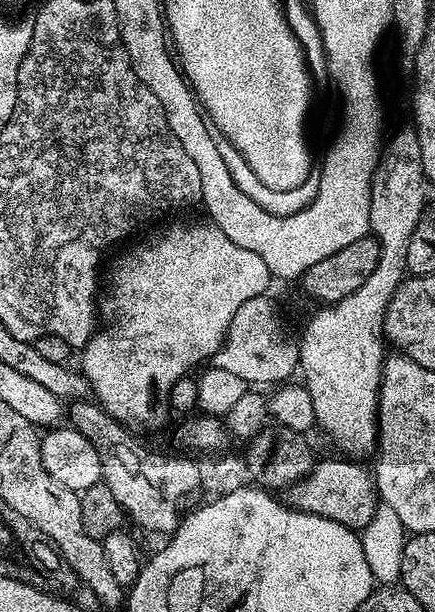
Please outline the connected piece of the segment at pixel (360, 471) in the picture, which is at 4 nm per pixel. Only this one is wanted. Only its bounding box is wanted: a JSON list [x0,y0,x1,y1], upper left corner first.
[289,459,381,530]

